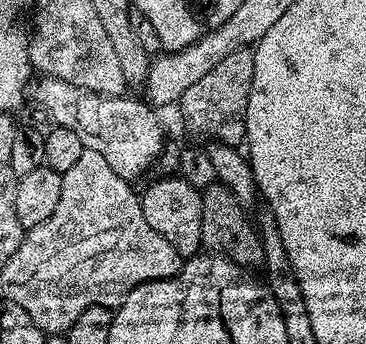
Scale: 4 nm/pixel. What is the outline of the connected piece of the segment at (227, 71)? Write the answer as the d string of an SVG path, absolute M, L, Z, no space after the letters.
M252 48L234 50L227 58L222 58L214 70L208 71L203 78L198 78L186 94L178 101L180 116L184 124L196 136L209 136L212 142L232 142L244 130L246 106L254 82L254 51Z

